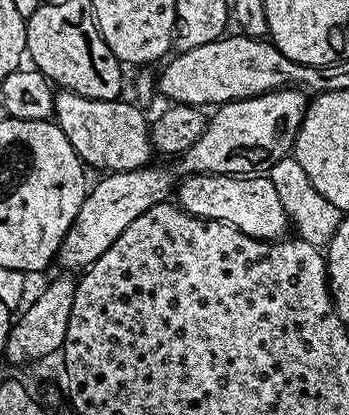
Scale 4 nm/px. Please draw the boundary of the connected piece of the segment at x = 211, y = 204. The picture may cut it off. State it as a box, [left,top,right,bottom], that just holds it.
[174,174,290,240]

